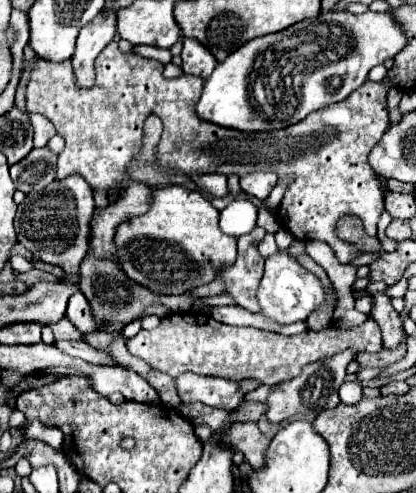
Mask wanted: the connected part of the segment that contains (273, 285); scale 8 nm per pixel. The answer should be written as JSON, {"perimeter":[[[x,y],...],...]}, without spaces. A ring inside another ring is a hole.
{"perimeter":[[[278,252],[276,256],[266,260],[266,272],[258,288],[258,302],[262,306],[262,314],[274,318],[278,324],[292,324],[306,320],[310,312],[314,312],[320,304],[324,304],[326,290],[322,282],[304,270],[296,260],[290,260],[288,254]]]}

